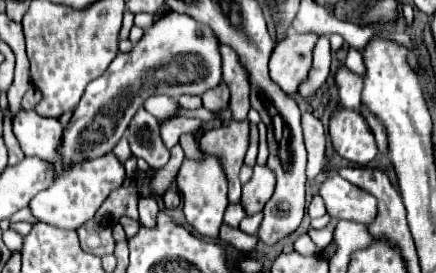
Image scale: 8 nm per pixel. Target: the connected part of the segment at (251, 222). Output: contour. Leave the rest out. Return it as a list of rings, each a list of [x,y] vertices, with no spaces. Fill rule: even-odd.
[[[260,212],[254,216],[246,217],[240,223],[239,228],[243,230],[243,232],[251,235],[255,235],[258,231],[258,228],[261,224],[263,218],[263,213]]]

